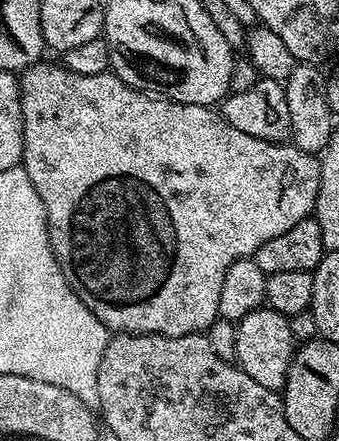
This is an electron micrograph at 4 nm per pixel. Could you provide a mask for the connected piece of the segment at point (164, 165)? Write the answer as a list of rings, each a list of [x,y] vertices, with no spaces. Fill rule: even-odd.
[[[38,61],[19,75],[23,109],[23,157],[20,166],[25,168],[27,177],[31,177],[31,185],[35,185],[35,193],[39,193],[39,201],[43,201],[49,244],[67,285],[71,285],[79,301],[83,301],[83,305],[87,305],[87,309],[91,309],[91,313],[95,313],[95,317],[99,317],[111,333],[183,337],[208,332],[208,327],[219,319],[219,297],[223,294],[223,279],[227,277],[230,265],[256,256],[257,250],[267,245],[271,237],[287,233],[291,225],[299,225],[299,221],[314,214],[321,180],[320,158],[303,153],[288,142],[268,143],[259,137],[251,137],[251,133],[242,133],[225,120],[220,110],[176,103],[174,99],[136,91],[112,70],[84,75],[75,73],[60,62],[45,62]]]

